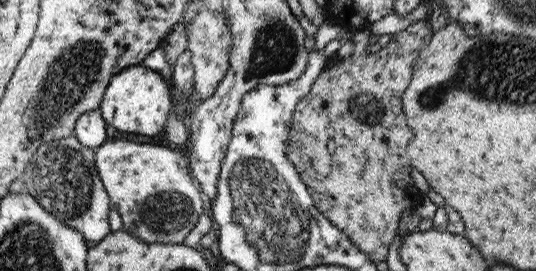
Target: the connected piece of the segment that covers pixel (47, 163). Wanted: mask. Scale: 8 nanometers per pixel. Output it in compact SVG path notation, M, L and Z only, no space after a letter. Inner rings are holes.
M74 135L46 142L30 156L19 178L24 182L24 193L32 195L58 222L82 233L89 246L96 245L111 232L108 215L112 205L98 177L94 155L95 148L82 145Z

